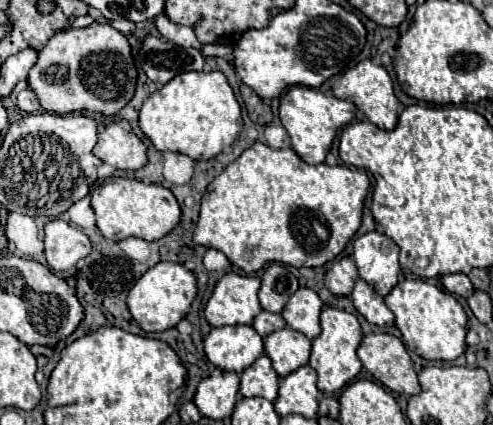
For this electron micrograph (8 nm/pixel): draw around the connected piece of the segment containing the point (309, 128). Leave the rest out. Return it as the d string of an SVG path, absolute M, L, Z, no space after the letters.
M293 86L280 99L279 118L285 130L291 136L293 150L307 162L307 164L321 164L325 162L325 154L329 152L337 132L347 126L355 118L355 104L347 100L339 100L335 96L325 96L317 88L307 86Z

